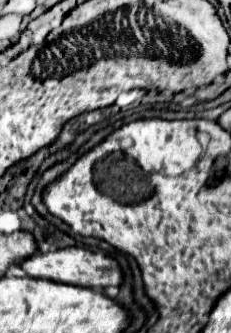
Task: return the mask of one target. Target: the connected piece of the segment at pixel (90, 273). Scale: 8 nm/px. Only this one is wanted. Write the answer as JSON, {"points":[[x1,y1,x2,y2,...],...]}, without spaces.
{"points":[[67,247,67,249,59,249,59,251,51,251,51,253,37,253,33,255,33,259,25,259,23,263,19,263,29,277,45,277,51,281,59,281,59,283,69,283,69,285,83,285,83,287,91,287,91,289,103,289,109,285,119,287,123,283,123,271,121,265,105,255,103,251,89,251,83,247]]}

